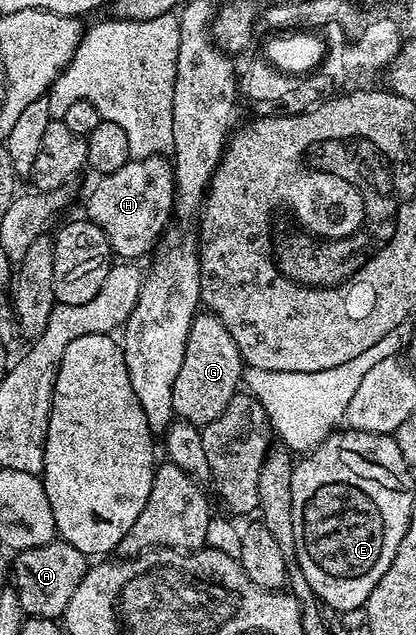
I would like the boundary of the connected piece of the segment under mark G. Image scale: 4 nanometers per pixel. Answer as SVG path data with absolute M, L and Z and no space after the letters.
M196 314L189 329L181 373L177 373L177 381L173 381L173 409L176 416L182 422L200 429L206 427L221 417L221 413L225 413L225 405L229 405L231 398L240 390L244 375L245 364L237 349L237 341L229 337L229 329L221 325L216 315Z

